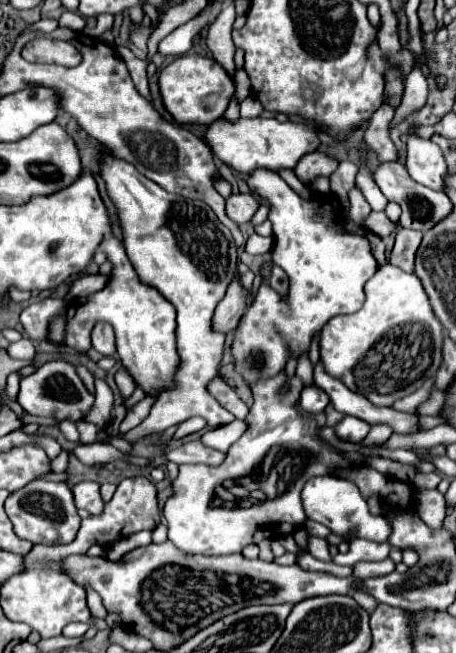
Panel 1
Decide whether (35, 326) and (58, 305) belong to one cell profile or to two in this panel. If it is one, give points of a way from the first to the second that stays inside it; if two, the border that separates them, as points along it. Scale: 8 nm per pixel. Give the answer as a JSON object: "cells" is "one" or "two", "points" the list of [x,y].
{"cells":"one","points":[[44,313]]}

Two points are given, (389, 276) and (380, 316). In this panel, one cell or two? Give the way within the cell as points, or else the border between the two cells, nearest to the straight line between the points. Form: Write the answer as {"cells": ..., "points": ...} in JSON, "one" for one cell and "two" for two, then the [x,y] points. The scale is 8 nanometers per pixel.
{"cells":"one","points":[[395,296]]}

